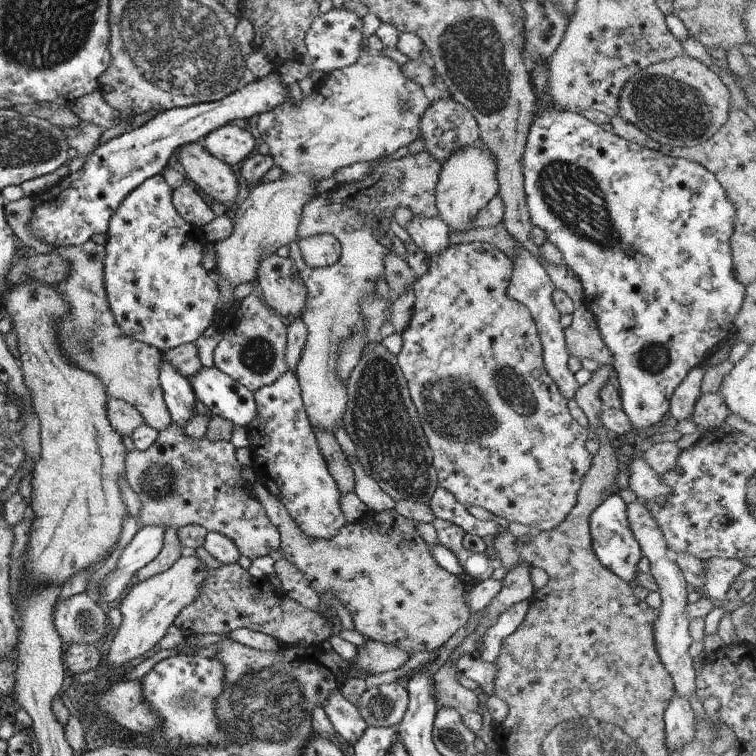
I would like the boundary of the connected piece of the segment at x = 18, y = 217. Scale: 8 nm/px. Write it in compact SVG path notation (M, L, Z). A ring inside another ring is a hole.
M23 196L15 202L6 203L3 212L18 245L33 248L35 254L52 253L57 249L57 247L51 246L47 242L41 242L41 240L31 236L31 230L27 226L29 218L31 218L31 212L33 212L31 197Z

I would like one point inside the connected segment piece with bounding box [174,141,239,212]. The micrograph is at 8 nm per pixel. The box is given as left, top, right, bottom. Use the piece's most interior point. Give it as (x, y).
(215, 178)

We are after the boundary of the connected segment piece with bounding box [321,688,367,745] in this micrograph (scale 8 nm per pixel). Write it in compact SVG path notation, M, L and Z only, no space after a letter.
M339 688L325 698L321 707L334 732L337 732L345 742L352 745L361 738L361 734L367 728L365 721L361 718L357 705L347 702L341 696Z

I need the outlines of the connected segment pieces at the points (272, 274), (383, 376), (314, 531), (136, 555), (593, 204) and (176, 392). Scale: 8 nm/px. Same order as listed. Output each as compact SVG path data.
M268 256L256 272L255 285L259 284L266 306L289 322L300 318L307 290L289 257Z
M382 344L361 354L346 380L347 404L343 414L343 428L351 438L355 457L361 464L365 476L373 478L377 486L394 501L409 500L428 504L437 484L437 474L432 464L432 452L422 431L416 408L411 402L405 377L397 366L396 356L385 350Z
M285 371L275 382L263 386L252 392L256 412L253 420L245 426L248 440L250 441L250 467L254 471L256 480L259 481L272 494L275 499L280 500L285 506L287 514L295 522L297 528L311 536L311 538L323 538L327 540L337 534L344 525L343 514L339 509L339 491L321 453L319 452L315 435L307 420L305 409L300 396L299 384L292 371Z
M161 526L140 527L117 558L115 568L99 582L98 602L103 606L122 597L134 581L136 572L151 562L163 544L164 529Z
M543 102L538 106L528 128L524 151L521 159L523 188L529 220L533 227L543 230L546 240L551 242L561 256L561 262L571 268L580 280L584 294L583 304L595 317L601 342L611 353L612 368L617 374L619 383L619 400L621 409L631 422L631 431L646 429L659 422L668 410L669 398L675 387L685 378L690 368L699 367L706 361L711 350L724 338L735 335L733 320L739 315L745 296L743 284L737 282L733 273L733 262L729 238L735 230L735 210L727 198L720 182L712 172L703 168L702 164L672 156L659 150L651 150L634 142L623 140L611 131L605 132L599 125L593 124L581 114L557 109Z
M159 364L159 386L170 414L170 420L184 428L195 414L195 396L190 381L171 368L171 364Z

